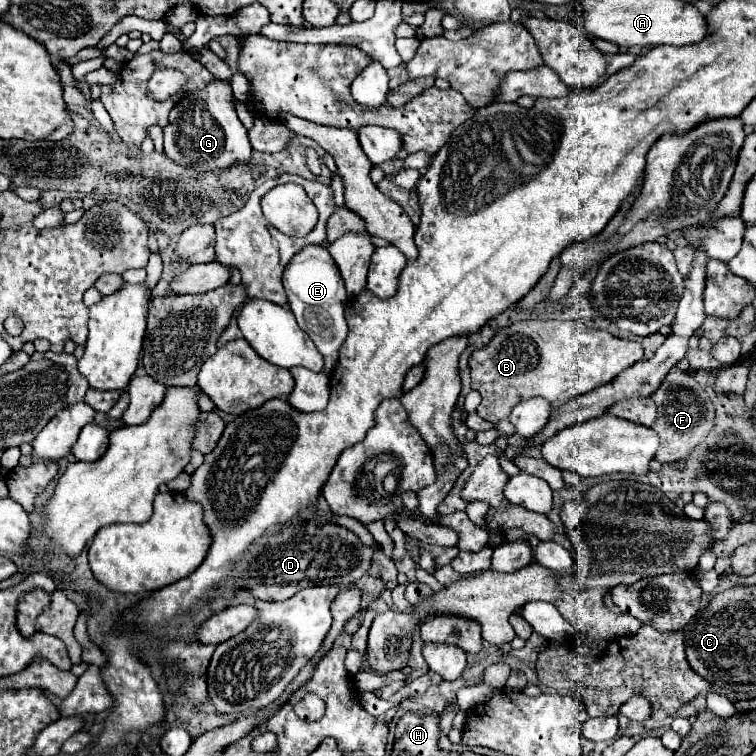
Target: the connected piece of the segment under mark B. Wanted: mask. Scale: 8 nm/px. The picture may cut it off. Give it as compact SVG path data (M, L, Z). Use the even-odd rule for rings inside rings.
M517 321L511 327L501 329L485 347L473 351L469 359L471 369L471 389L479 391L483 401L477 407L477 415L497 423L511 415L511 407L529 397L541 395L549 399L553 411L557 411L563 403L573 399L577 393L587 393L599 385L613 381L623 369L631 367L643 359L643 347L635 341L617 339L607 331L597 331L585 327L577 321Z

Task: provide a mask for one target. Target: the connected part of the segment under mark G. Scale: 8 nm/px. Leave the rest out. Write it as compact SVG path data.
M215 79L203 91L187 91L179 103L171 109L169 125L165 131L165 153L169 159L191 165L197 171L227 169L235 161L247 161L251 157L251 143L247 129L237 117L231 83Z

